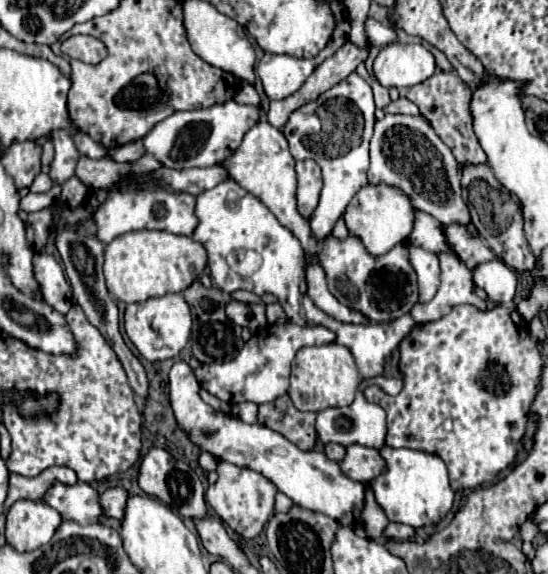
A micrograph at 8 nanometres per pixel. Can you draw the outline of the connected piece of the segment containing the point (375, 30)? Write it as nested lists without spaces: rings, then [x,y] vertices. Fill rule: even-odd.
[[[367,18],[365,30],[367,30],[369,46],[387,46],[387,44],[397,42],[395,30],[391,26],[387,26],[387,24],[381,24],[381,22],[373,20],[373,18]]]

